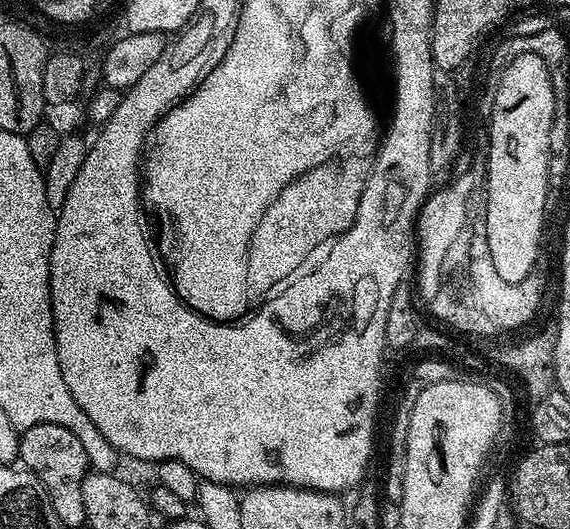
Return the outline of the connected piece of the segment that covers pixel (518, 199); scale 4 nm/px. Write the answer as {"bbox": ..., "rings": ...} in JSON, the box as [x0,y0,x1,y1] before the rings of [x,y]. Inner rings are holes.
{"bbox":[484,52,554,282],"rings":[[[529,52],[522,54],[520,58],[513,59],[512,64],[503,70],[499,84],[496,86],[495,100],[492,102],[492,110],[488,121],[488,167],[486,169],[486,211],[484,213],[484,230],[488,239],[488,259],[500,278],[504,282],[522,280],[526,276],[526,268],[530,268],[534,260],[534,248],[538,248],[538,224],[542,224],[542,192],[546,192],[546,138],[550,134],[550,127],[554,125],[552,78],[548,74],[548,66],[544,58]]]}

